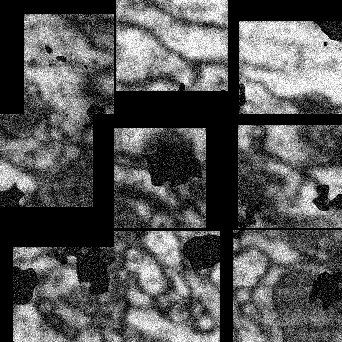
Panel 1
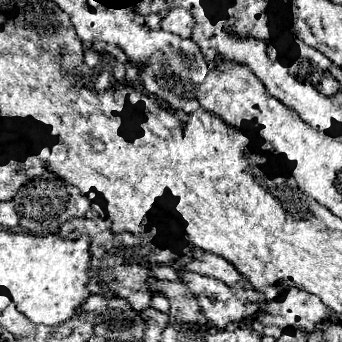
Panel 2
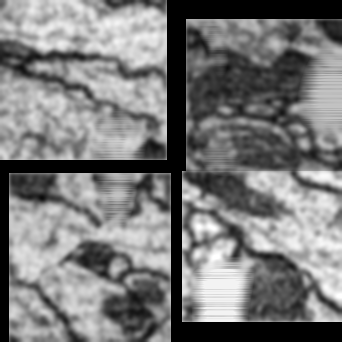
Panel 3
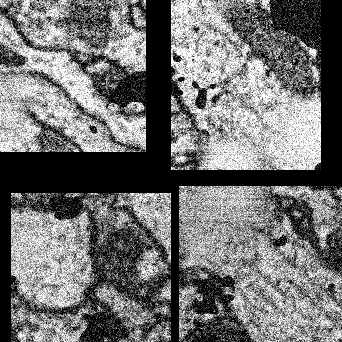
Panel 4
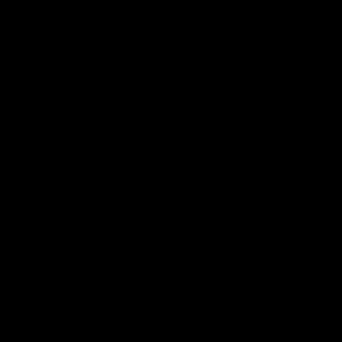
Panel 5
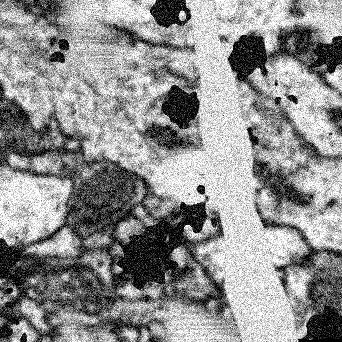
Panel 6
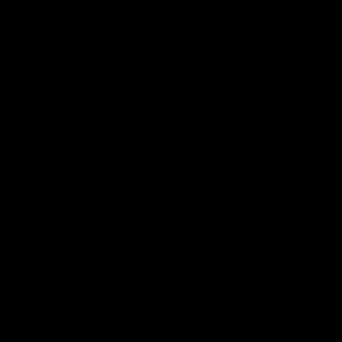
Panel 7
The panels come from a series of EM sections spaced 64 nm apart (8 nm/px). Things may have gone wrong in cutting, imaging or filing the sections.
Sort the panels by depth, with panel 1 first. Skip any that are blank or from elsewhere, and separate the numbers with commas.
1, 3, 6, 2, 4

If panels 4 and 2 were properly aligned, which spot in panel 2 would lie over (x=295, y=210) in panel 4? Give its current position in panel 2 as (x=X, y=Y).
(x=108, y=53)

